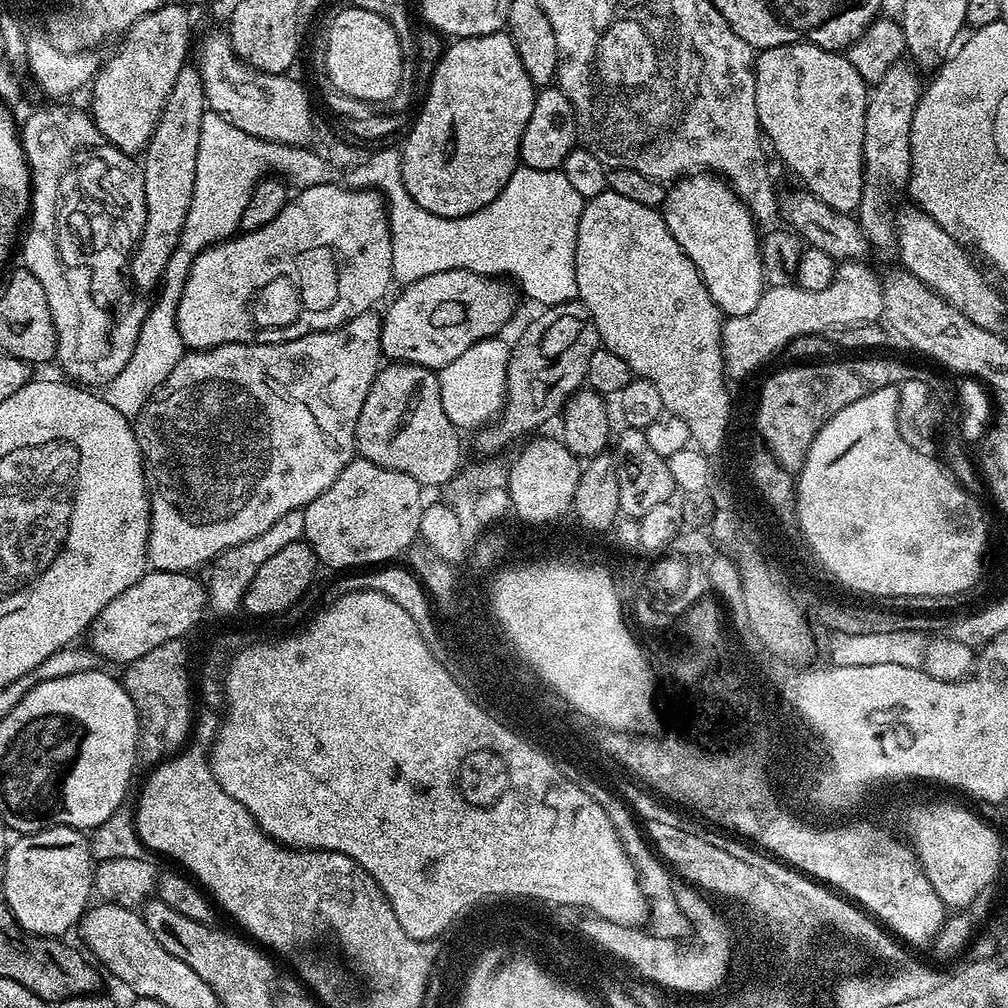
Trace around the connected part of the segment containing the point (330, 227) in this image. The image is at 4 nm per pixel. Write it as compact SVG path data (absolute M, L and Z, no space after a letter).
M339 183L335 184L323 184L322 186L310 186L309 188L301 188L289 199L285 204L283 210L275 216L269 224L262 226L261 228L255 228L252 232L244 232L243 234L233 235L231 238L212 245L211 248L207 248L205 252L199 252L196 256L196 260L190 266L188 271L188 277L184 283L184 289L180 295L180 301L178 302L178 310L176 311L176 325L180 331L180 337L184 343L185 349L188 350L203 350L206 348L213 348L214 346L222 346L223 344L233 344L234 342L242 342L243 344L277 344L278 342L286 342L287 340L293 340L294 338L302 338L306 334L311 332L328 332L331 328L337 328L345 324L347 320L353 320L356 316L361 316L364 312L373 311L377 306L376 303L383 298L388 292L388 287L393 287L394 281L392 278L392 231L388 225L388 210L384 202L383 196L375 190L353 190L347 186L341 186Z

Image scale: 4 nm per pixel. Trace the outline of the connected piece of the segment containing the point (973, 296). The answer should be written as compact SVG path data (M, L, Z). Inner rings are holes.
M908 206L904 217L898 220L895 247L900 250L903 271L921 280L931 292L936 292L946 302L950 302L950 306L966 314L970 322L983 328L993 327L992 316L999 314L1004 304L1003 298L986 284L985 278L968 257L969 249L946 234L938 222L934 222L919 208Z

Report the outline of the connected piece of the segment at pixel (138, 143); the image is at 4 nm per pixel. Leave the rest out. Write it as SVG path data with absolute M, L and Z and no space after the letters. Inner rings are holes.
M158 11L128 28L116 52L97 69L90 84L92 110L90 116L105 141L131 156L141 153L156 131L164 113L165 102L173 84L183 73L186 56L192 44L184 44L184 16L162 16ZM176 20L176 24L172 24Z

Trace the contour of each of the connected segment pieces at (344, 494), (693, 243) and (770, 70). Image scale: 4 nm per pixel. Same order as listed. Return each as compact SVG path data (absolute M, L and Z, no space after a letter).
M353 458L351 462L334 478L334 482L314 502L303 509L305 530L303 539L314 550L317 561L328 568L344 568L340 570L356 570L359 564L364 566L384 566L395 556L400 556L412 543L417 543L420 535L420 519L424 509L425 497L420 497L422 485L414 478L389 468L378 466L363 458Z
M707 172L681 176L667 189L662 215L678 246L700 271L702 282L721 313L725 317L750 314L766 289L758 224L727 180Z
M804 41L765 48L755 57L755 61L755 106L758 110L761 131L766 137L770 148L770 143L772 143L772 148L776 151L777 158L800 179L799 187L803 189L803 191L810 193L812 196L816 196L822 202L826 202L826 206L830 206L834 210L849 214L855 213L860 207L860 199L863 196L864 188L863 130L865 128L865 114L870 95L868 82L864 80L858 70L855 70L854 66L850 64L847 55L826 51L825 48L814 46L812 43L806 43Z

